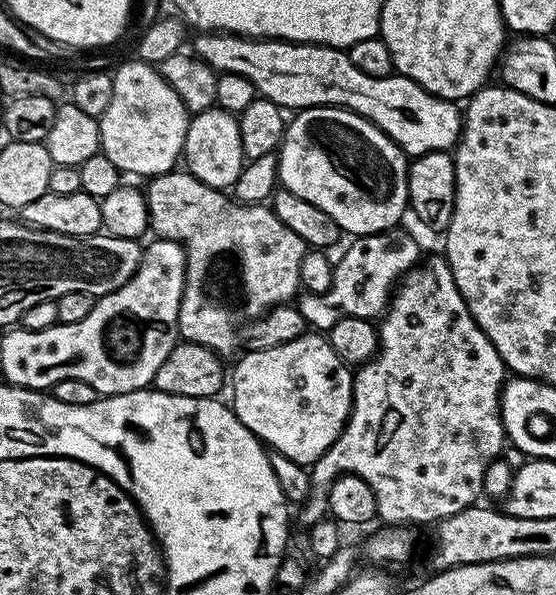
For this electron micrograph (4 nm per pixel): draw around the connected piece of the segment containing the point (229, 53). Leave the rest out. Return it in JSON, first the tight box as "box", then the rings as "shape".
{"box":[195,32,462,158],"shape":[[[204,32],[197,36],[200,37],[196,40],[195,55],[206,61],[211,68],[215,68],[217,73],[242,74],[242,78],[251,82],[263,99],[274,102],[285,110],[347,108],[348,111],[366,118],[380,128],[409,158],[427,152],[446,152],[455,149],[456,141],[460,139],[462,112],[453,101],[444,100],[426,91],[418,82],[399,74],[386,78],[362,74],[362,70],[358,70],[358,66],[350,62],[347,51],[328,48],[325,44],[294,44],[290,40],[269,40],[219,32]]]}

